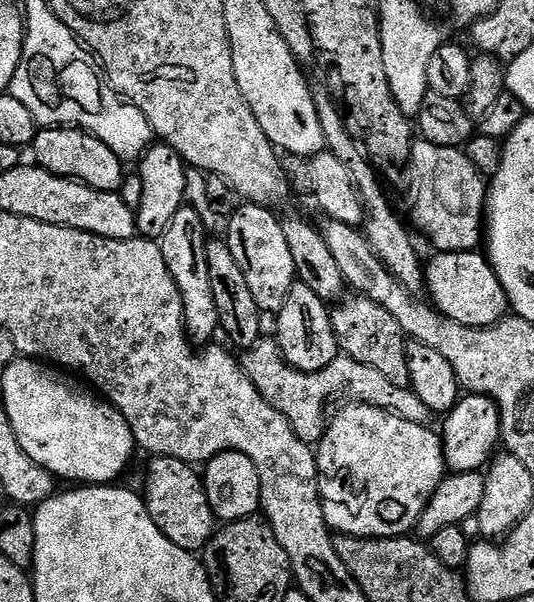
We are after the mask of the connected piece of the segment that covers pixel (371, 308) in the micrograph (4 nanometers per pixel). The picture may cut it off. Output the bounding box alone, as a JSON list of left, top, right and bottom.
[331,294,411,388]

